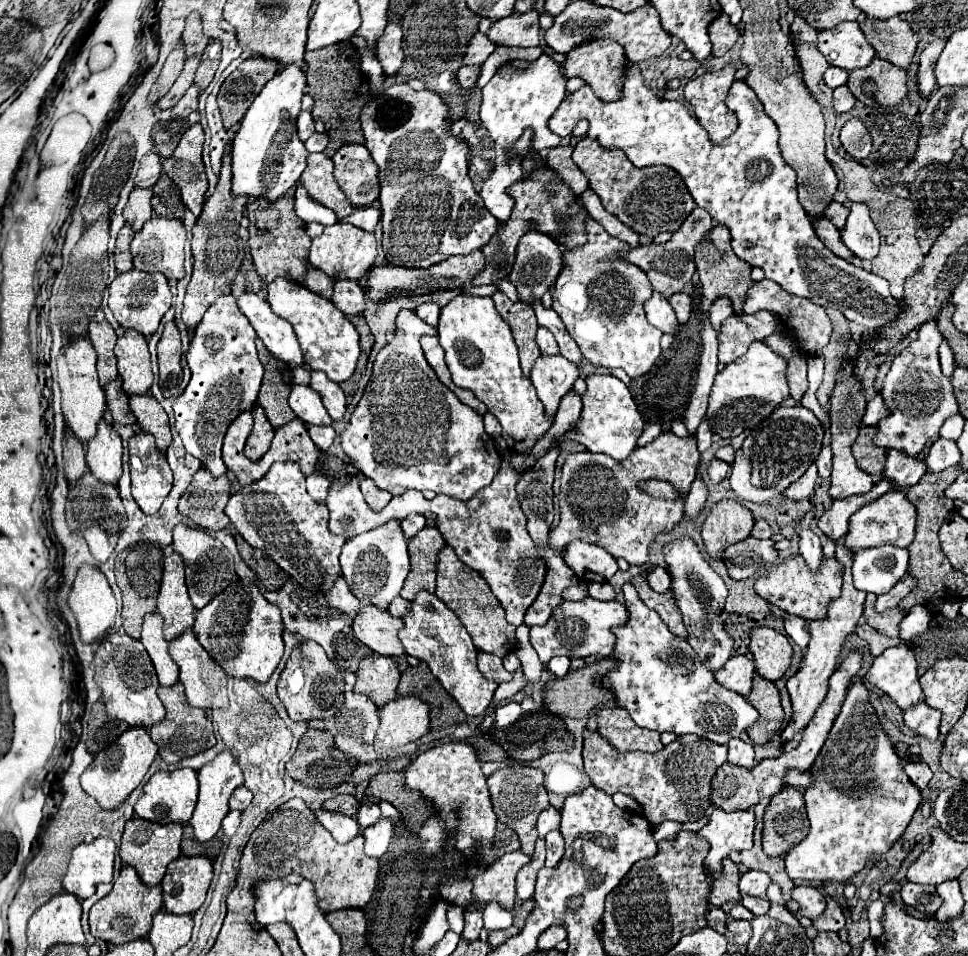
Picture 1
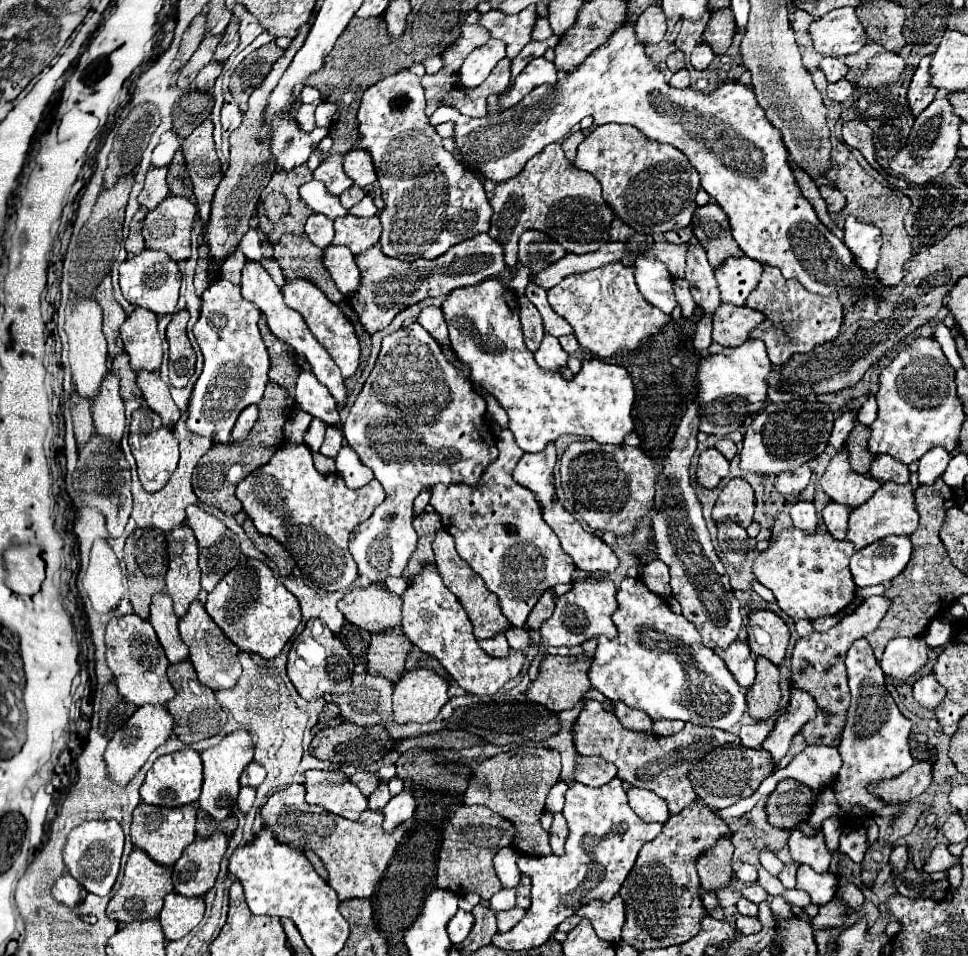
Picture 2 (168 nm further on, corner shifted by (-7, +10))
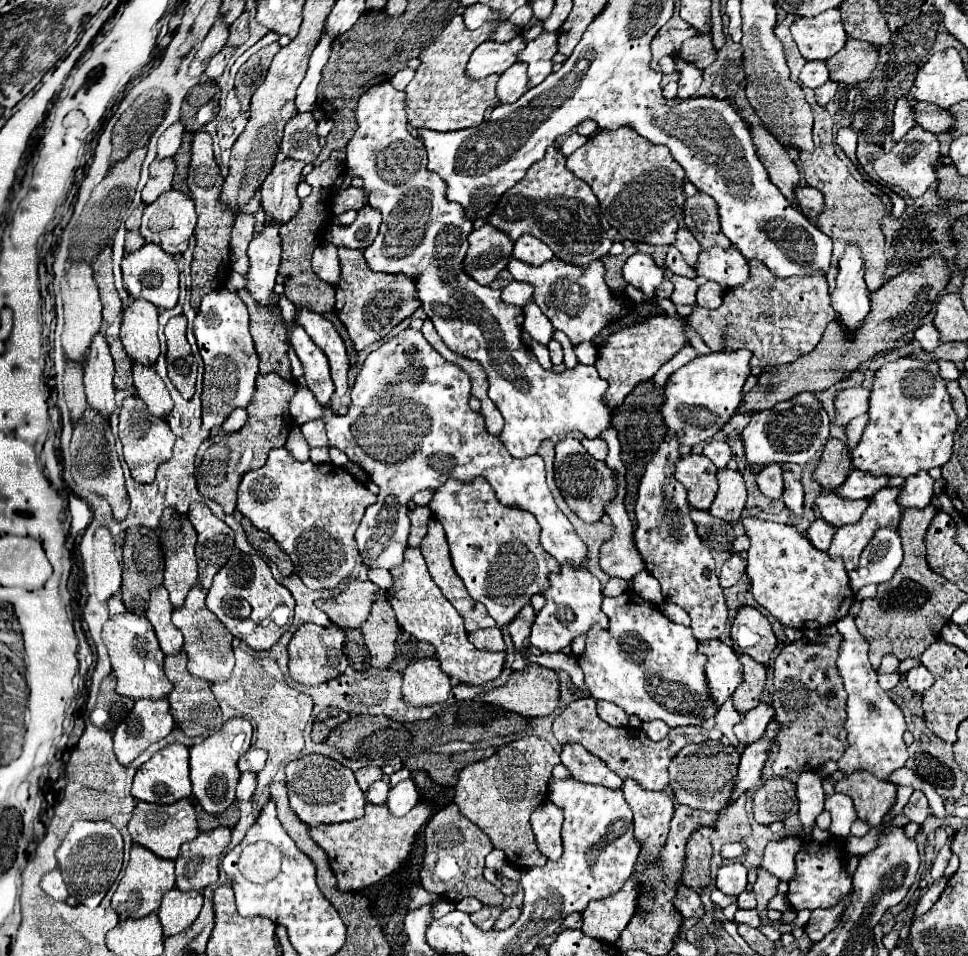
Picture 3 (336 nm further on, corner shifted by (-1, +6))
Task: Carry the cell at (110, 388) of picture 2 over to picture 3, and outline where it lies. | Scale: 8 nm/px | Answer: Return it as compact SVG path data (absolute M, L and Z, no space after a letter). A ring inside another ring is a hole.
M97 333L91 339L85 363L85 393L89 405L99 409L99 413L109 413L115 409L115 387L113 387L113 357L109 351L109 343L103 333Z

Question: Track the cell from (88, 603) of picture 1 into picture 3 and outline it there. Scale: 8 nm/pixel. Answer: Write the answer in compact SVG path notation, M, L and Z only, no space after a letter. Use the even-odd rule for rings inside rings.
M107 527L95 531L95 593L99 601L107 601L121 587L121 563L115 555L115 545Z

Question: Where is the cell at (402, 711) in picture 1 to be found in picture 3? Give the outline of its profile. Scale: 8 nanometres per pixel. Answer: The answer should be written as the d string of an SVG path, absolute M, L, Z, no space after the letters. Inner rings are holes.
M435 657L419 659L403 671L403 697L413 707L447 701L451 691L449 675Z

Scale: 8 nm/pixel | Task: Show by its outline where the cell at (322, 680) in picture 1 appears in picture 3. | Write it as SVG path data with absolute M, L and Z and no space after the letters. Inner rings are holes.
M313 623L301 625L289 643L289 671L293 681L311 687L339 677L347 667L343 641L345 641L345 631L337 625L329 625L329 627L321 627Z

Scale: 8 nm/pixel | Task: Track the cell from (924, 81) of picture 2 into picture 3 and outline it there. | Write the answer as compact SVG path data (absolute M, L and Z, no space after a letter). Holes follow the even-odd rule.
M901 97L897 101L897 107L895 107L895 113L893 113L893 129L891 129L891 137L893 141L901 141L903 135L913 129L913 109L911 105L907 103L907 97Z

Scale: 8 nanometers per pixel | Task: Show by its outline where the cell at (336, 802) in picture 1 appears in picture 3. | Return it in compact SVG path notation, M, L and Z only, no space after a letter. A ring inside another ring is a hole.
M363 767L355 773L355 777L357 777L357 783L361 785L361 789L367 791L371 783L375 783L377 779L383 777L383 771L381 771L381 767Z

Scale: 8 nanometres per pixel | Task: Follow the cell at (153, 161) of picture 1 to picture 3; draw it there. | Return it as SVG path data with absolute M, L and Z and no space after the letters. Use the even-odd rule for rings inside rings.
M177 121L171 127L165 129L165 133L159 137L159 145L157 145L157 157L165 159L165 157L173 157L181 145L185 127Z

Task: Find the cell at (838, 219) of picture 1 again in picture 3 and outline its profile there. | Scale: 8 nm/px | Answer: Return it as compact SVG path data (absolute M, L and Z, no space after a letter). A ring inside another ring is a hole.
M797 187L795 189L795 199L797 199L797 207L799 211L807 217L807 219L815 219L821 209L823 209L823 197L821 191L813 189L813 187Z

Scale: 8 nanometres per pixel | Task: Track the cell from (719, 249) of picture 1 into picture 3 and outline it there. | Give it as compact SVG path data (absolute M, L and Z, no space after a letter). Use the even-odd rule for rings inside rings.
M697 193L693 197L687 197L683 207L685 227L695 235L695 239L701 243L703 249L709 247L731 247L729 239L721 233L719 227L719 215L717 215L717 203L713 197L705 193Z

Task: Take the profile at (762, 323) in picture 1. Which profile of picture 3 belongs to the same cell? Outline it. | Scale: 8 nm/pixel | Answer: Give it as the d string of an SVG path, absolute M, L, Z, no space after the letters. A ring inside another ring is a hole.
M707 281L705 285L699 287L697 291L697 305L707 307L707 309L717 309L721 303L721 287L713 281Z

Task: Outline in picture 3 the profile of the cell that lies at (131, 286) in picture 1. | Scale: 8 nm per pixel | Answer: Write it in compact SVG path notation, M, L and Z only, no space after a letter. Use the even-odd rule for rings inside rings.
M147 243L139 251L125 255L123 263L123 283L131 297L149 299L159 309L173 309L179 297L179 269L171 255L167 255L159 245Z

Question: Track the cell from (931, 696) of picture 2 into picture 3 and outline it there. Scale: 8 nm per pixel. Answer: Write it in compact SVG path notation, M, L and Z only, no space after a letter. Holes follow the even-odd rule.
M921 663L919 667L913 667L907 673L907 683L915 693L923 693L925 689L929 689L933 685L933 675L927 671L927 667Z

